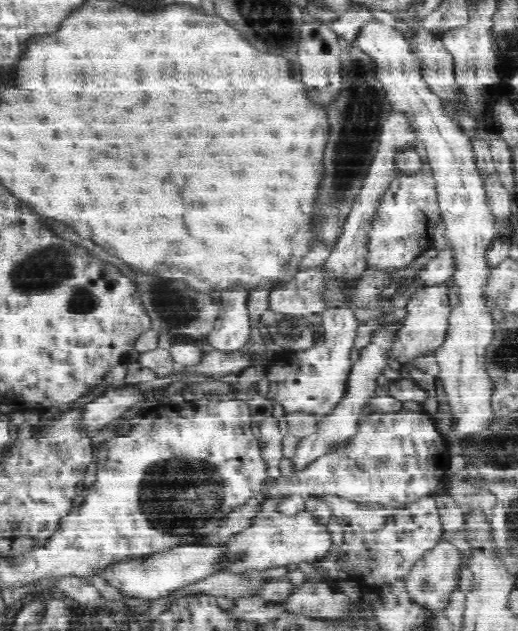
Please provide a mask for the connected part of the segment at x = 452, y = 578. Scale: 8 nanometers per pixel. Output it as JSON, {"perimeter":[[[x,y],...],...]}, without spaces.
{"perimeter":[[[440,541],[418,560],[404,576],[403,591],[412,603],[425,608],[429,612],[442,609],[450,603],[452,592],[458,589],[458,571],[462,567],[462,555],[449,543]]]}

